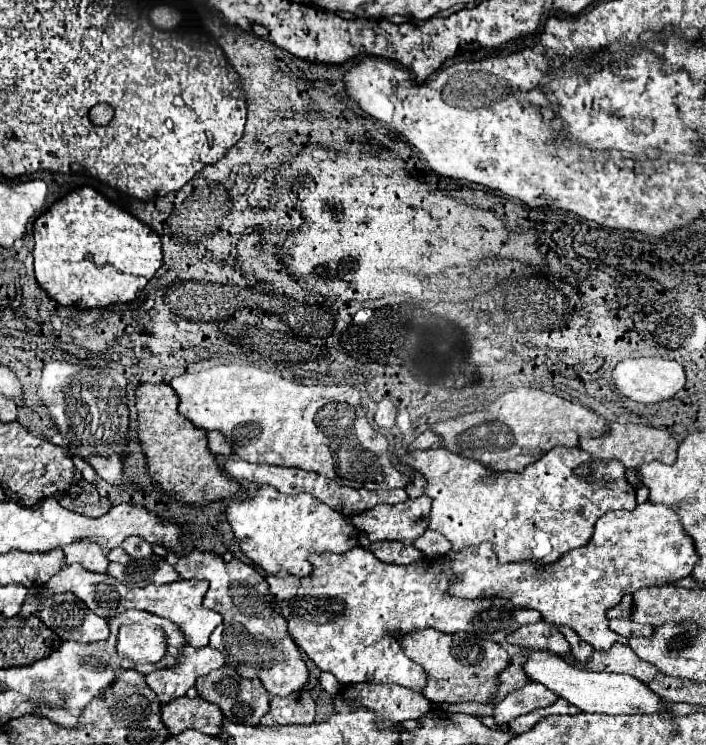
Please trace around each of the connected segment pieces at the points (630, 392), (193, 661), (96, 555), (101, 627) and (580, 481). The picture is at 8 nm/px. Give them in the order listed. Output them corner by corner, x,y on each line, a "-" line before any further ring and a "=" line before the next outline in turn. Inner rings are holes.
628,358
628,360
622,360
614,368
612,378
614,378
616,388
624,396
628,396
630,400
642,402
642,404
654,404
654,402
668,400
678,390
682,390
684,388
684,382
686,382
684,368
678,362
662,360
662,358
=
186,646
180,656
178,668
168,668
166,672
152,672
146,676
146,684
158,696
160,704
166,704
174,698
180,698
196,684
198,676
206,676
210,670
224,666
224,656
206,646
206,648
190,648
=
78,540
76,544
66,546
64,554
66,554
66,564
80,564
90,572
106,572
110,564
106,552
90,540
=
58,594
46,598
40,620
62,640
98,642
110,634
108,622
86,608
74,594
=
556,446
546,452
540,460
530,464
524,472
492,472
484,468
480,462
470,458
460,458
458,454
450,454
444,448
416,450
412,454
402,454
400,462
418,470
426,476
428,488
426,494
432,498
430,512
430,530
440,532
450,544
454,552
460,552
468,546
476,546
480,542
492,542
494,552
500,562
532,562
538,568
554,564
562,558
562,554
584,546
592,532
594,524
608,510
634,510
636,508
636,492
626,480
626,470
618,462
594,464
594,476
590,480
574,476
572,470
590,462
590,456
580,448

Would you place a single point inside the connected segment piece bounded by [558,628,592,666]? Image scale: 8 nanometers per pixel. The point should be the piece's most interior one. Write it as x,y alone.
581,651

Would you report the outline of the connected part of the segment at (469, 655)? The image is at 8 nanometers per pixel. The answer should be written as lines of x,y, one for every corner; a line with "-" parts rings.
434,628
418,630
400,638
404,654
420,664
428,674
428,684
422,694
430,702
480,702
490,704
500,686
500,672
510,664
508,652
488,640
482,640
474,634
444,634

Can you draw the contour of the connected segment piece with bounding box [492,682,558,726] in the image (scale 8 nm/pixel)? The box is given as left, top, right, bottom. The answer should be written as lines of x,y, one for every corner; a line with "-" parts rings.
528,682
526,686
510,692
502,702
494,704
494,714
492,718
496,720
498,726
506,726
510,720
528,714
536,708
550,706
558,700
548,688
542,688
542,684
532,684

